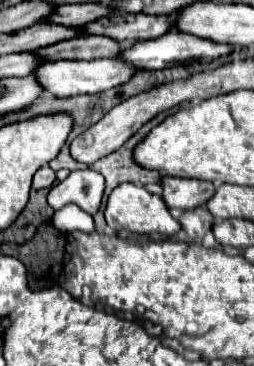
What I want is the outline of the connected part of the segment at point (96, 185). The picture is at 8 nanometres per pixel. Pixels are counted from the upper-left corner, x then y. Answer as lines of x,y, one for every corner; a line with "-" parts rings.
74,170
62,182
50,188
48,204
58,210
66,204
78,204
84,212
96,214
104,194
104,176
96,170

